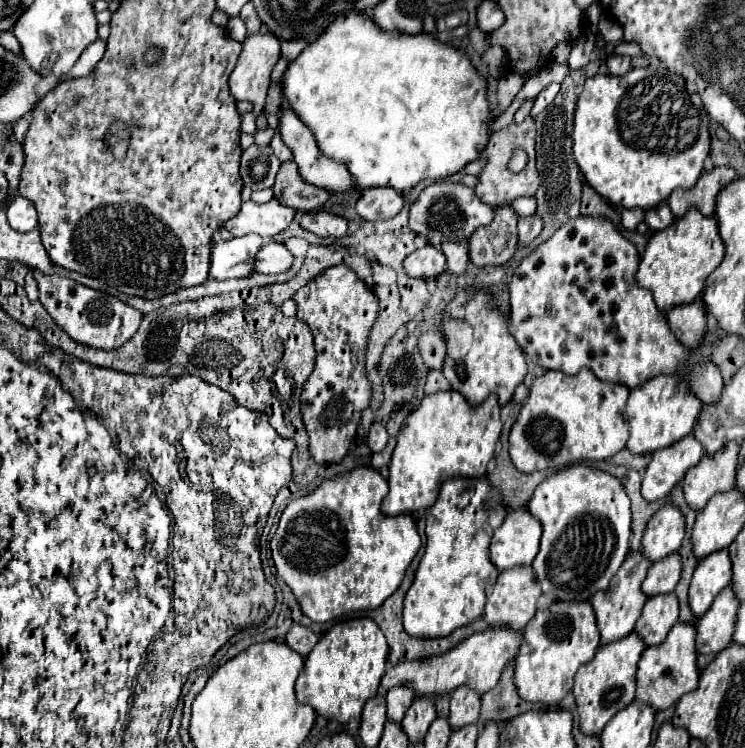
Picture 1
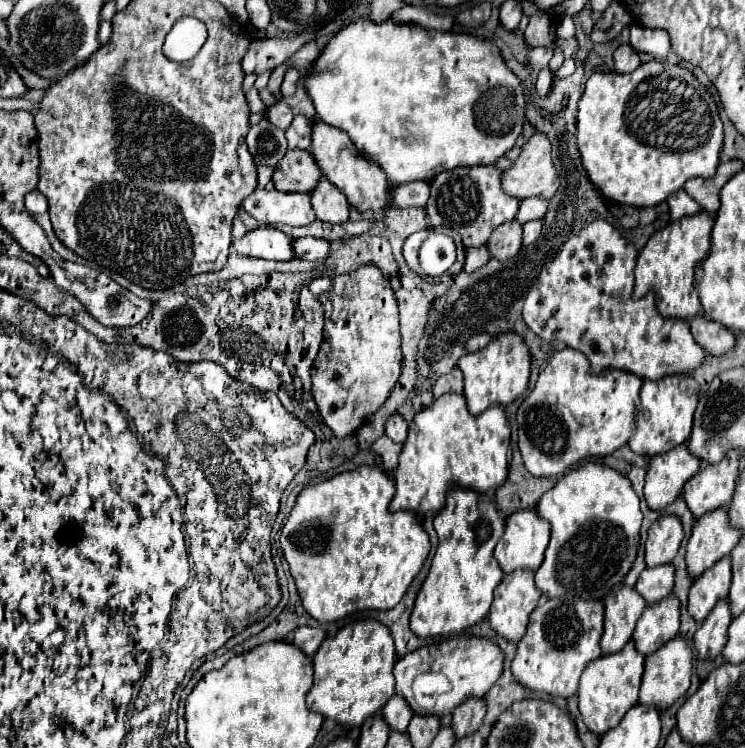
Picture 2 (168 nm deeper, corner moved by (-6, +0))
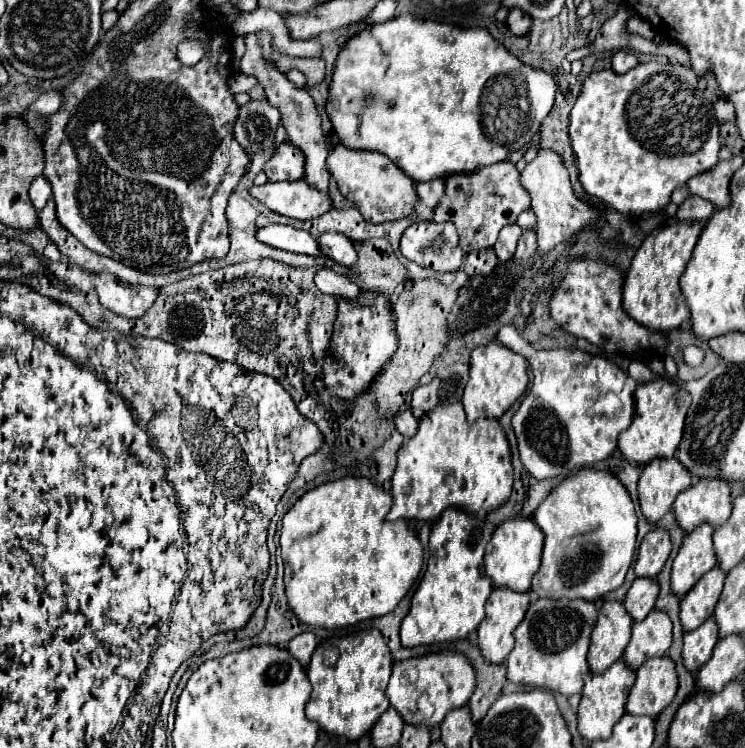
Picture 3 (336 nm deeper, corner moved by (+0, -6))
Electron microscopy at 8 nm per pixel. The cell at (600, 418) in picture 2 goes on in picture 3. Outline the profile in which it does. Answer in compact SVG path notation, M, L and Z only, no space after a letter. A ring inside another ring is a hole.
M512 325L498 331L496 343L522 355L534 373L532 389L512 417L520 461L536 479L566 477L588 463L604 461L616 449L618 435L634 417L636 381L616 363L578 349L532 349Z

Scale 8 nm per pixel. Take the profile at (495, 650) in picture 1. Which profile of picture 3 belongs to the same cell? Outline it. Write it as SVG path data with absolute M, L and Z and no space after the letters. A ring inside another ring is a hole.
M440 651L440 653L426 653L422 657L394 663L386 695L390 699L390 705L402 715L406 723L434 727L442 723L448 711L468 705L474 691L476 691L476 671L474 671L474 665L468 661L468 657L458 651ZM422 693L428 693L430 703L436 709L432 717L424 717L422 713L416 711L414 701Z

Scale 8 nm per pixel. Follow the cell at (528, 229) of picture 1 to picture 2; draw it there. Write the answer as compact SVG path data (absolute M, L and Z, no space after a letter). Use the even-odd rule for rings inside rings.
M530 221L524 225L524 235L522 235L522 243L530 245L540 237L540 229L542 229L542 221Z

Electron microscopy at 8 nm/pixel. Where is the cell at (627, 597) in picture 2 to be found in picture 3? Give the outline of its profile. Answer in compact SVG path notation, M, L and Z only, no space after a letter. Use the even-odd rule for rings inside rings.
M604 601L592 631L592 645L588 651L588 663L592 671L602 673L622 657L630 641L632 623L634 621L624 609L622 601Z

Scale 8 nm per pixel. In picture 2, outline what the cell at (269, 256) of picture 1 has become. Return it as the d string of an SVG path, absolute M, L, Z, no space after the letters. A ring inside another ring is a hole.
M302 237L294 241L294 251L298 259L308 261L322 261L330 253L330 241L328 239L316 239L316 237Z

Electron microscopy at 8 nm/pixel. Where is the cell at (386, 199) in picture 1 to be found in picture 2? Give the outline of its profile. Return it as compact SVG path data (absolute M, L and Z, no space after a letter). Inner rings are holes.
M410 181L406 185L398 185L392 191L390 205L392 207L424 207L430 197L428 181Z

